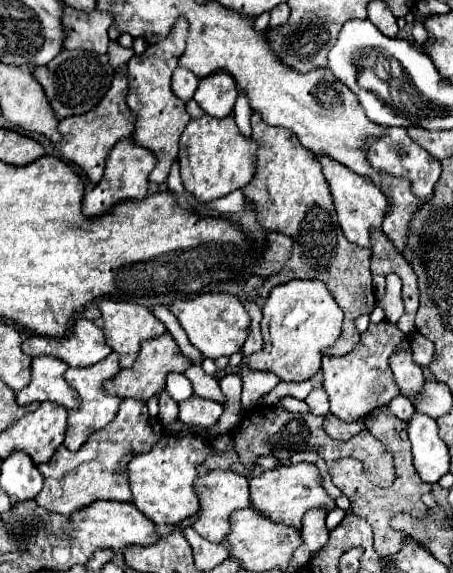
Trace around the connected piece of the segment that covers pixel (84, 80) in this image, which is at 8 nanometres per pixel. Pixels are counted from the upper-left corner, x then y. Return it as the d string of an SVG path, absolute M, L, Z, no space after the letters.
M61 51L51 63L43 67L35 67L33 77L43 87L45 97L49 99L49 105L57 119L65 119L71 115L81 115L91 111L107 93L113 81L113 69L109 65L107 55L99 53L85 53L85 51Z

